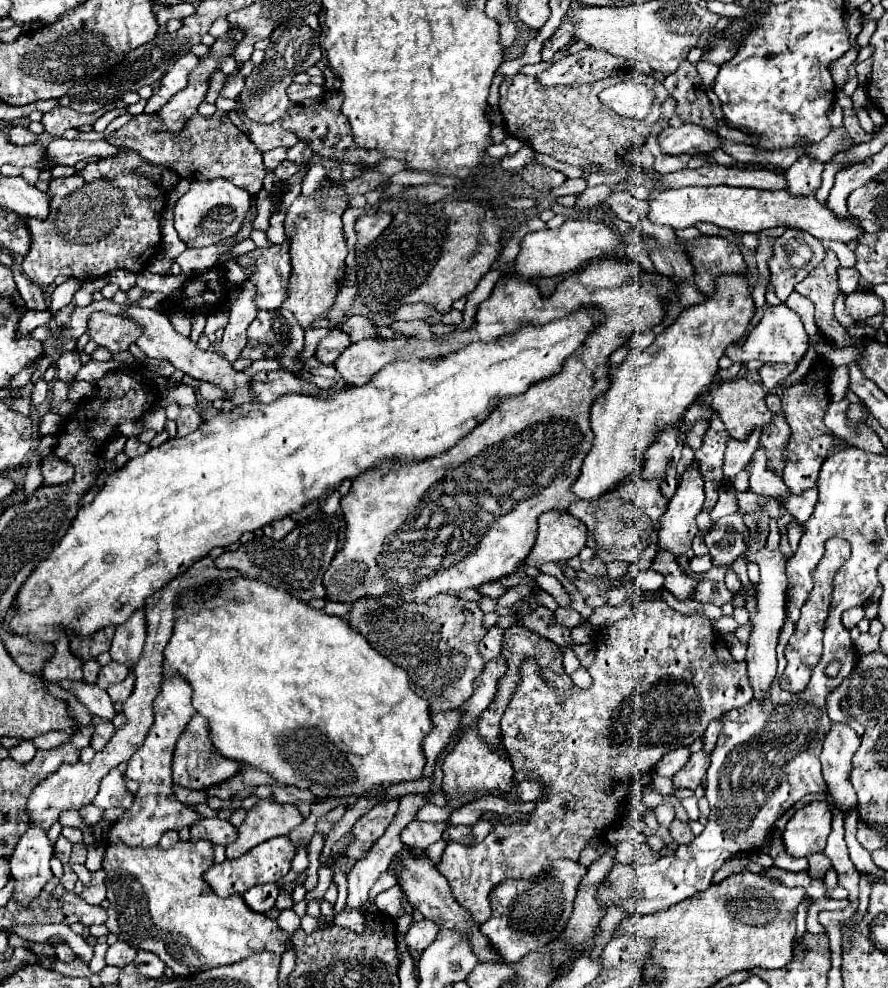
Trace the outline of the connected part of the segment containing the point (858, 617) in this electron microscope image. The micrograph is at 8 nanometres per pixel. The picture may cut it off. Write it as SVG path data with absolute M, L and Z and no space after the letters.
M864 607L848 609L848 611L842 615L842 623L846 625L846 629L854 629L862 619L864 619Z

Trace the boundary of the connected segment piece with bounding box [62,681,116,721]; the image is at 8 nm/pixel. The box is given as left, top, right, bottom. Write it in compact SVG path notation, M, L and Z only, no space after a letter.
M62 681L62 689L72 691L74 697L78 697L78 701L82 705L88 707L88 711L96 717L102 717L106 721L112 721L116 717L114 711L114 703L110 701L108 693L98 689L98 685L88 685L84 681Z

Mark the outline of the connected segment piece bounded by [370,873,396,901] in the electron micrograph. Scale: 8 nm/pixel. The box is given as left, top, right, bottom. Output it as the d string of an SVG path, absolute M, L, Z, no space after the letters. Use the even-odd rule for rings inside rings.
M382 873L382 877L380 877L380 879L374 883L374 887L370 889L370 899L374 901L378 893L382 893L382 891L386 891L386 889L394 887L394 885L396 885L396 879L394 879L394 875L390 875L390 873Z

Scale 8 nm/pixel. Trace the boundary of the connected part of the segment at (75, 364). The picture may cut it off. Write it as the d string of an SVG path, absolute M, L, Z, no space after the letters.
M64 353L58 361L56 361L56 367L58 367L58 379L64 381L66 385L70 385L78 373L78 369L82 367L82 361L76 353Z

